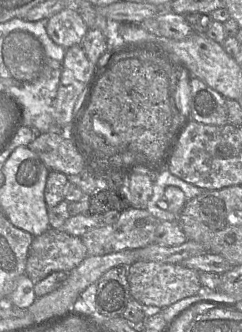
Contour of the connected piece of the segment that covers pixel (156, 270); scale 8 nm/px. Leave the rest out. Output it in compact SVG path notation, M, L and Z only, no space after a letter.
M136 261L128 267L130 292L136 301L148 309L164 309L181 299L203 291L200 272L187 268L181 263Z

